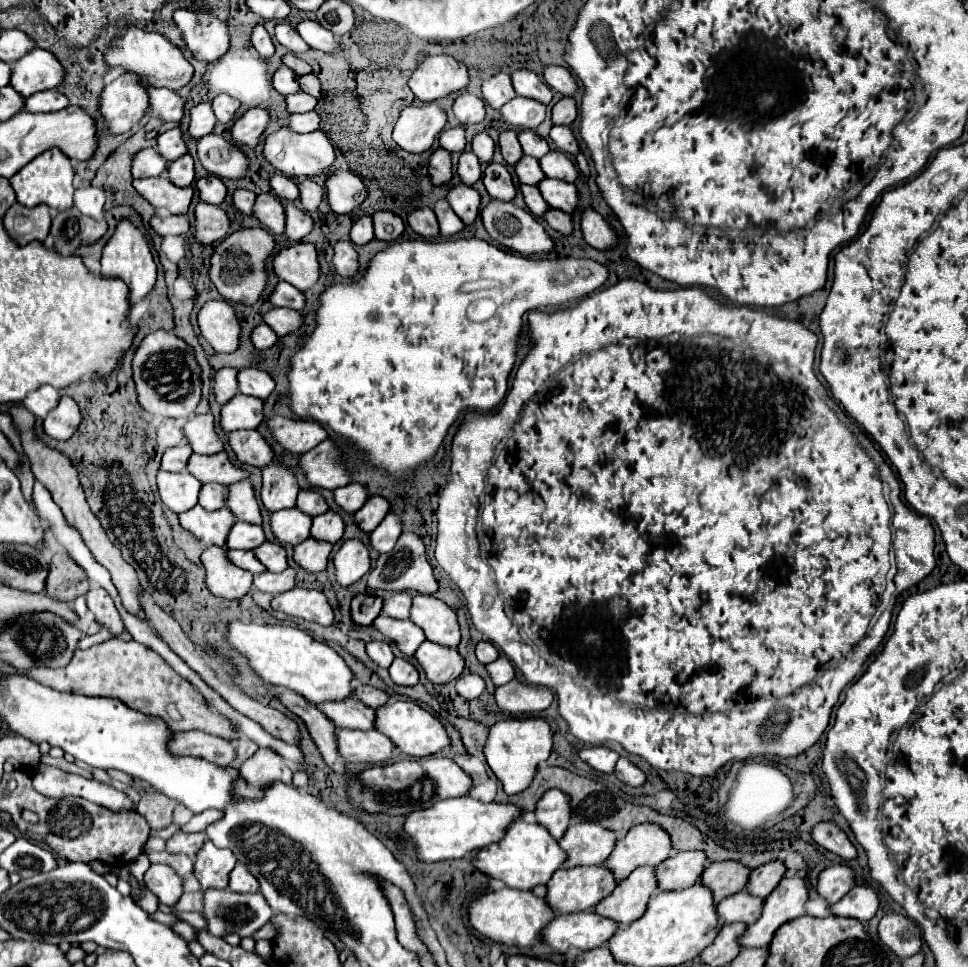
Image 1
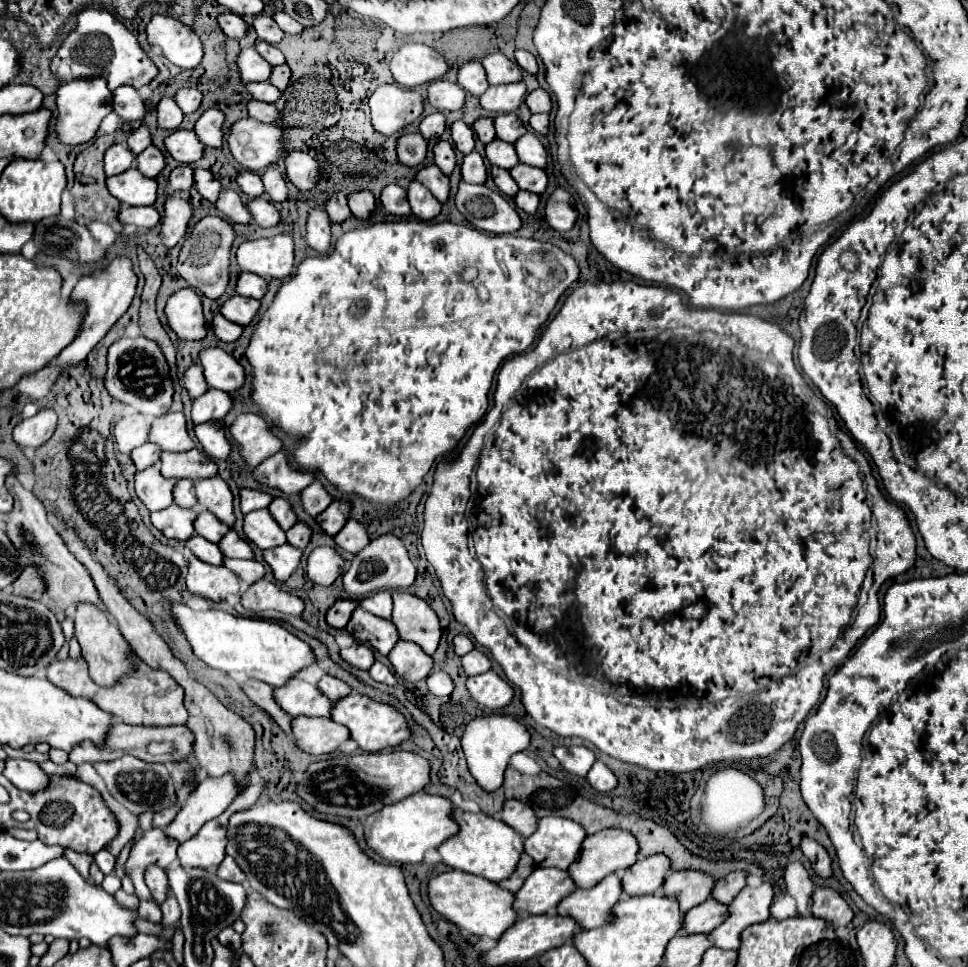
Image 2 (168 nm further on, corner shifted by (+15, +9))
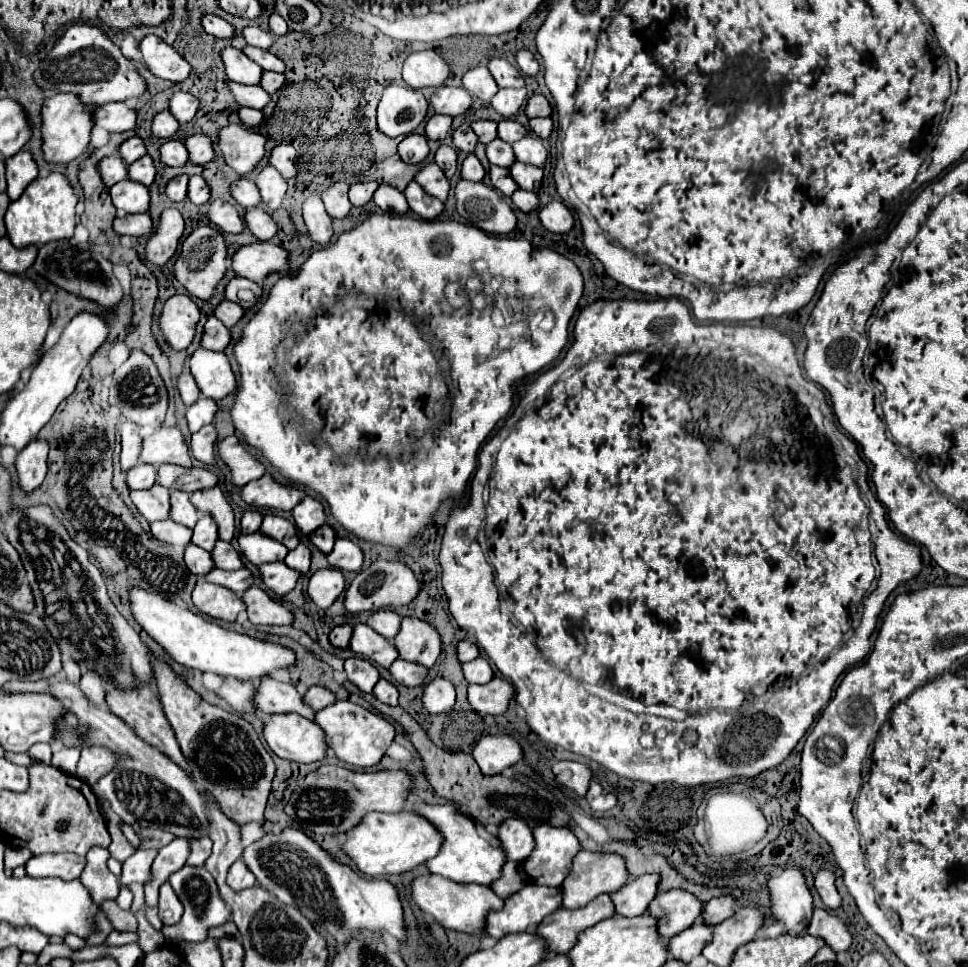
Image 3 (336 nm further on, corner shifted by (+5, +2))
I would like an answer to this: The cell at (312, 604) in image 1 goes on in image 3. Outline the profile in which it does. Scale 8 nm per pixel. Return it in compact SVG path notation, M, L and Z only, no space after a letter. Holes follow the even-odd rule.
M252 586L244 592L242 600L246 602L246 612L252 624L292 624L294 614L282 606L280 600L268 596L260 586Z

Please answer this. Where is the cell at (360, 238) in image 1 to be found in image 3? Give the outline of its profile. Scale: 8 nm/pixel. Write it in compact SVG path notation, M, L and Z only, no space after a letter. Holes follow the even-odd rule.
M336 182L328 190L322 192L322 200L326 206L326 212L332 218L346 218L350 214L350 200L348 200L348 184Z

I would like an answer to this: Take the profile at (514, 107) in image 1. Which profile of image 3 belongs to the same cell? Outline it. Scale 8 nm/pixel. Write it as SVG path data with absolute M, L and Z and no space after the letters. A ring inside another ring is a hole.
M506 88L506 90L498 90L496 96L492 98L492 106L494 110L504 116L504 118L512 118L520 106L526 102L526 88Z

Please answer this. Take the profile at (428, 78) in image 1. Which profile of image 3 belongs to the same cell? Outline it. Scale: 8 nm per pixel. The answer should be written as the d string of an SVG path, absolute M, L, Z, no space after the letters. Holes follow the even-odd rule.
M422 50L410 54L402 68L404 82L416 90L428 86L442 86L448 74L450 74L448 64L434 50Z

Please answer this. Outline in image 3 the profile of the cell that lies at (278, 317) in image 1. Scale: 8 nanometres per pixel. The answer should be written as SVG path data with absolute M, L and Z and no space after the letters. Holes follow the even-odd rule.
M224 300L224 302L216 308L216 312L214 312L214 316L216 316L218 320L222 320L224 326L228 326L228 328L232 328L244 314L246 314L246 310L244 310L242 306L230 302L230 300Z

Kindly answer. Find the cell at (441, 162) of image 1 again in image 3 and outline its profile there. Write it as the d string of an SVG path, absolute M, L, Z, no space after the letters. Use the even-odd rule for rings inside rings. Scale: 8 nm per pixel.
M410 134L406 136L400 146L398 146L398 156L406 162L406 164L420 164L426 160L428 156L428 142L424 136L418 134Z

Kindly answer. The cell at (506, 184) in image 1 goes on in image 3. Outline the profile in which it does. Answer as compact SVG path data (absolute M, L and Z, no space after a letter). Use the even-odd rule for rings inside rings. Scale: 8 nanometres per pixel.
M468 154L466 160L462 162L462 178L470 180L470 182L482 182L486 176L480 160L474 154Z

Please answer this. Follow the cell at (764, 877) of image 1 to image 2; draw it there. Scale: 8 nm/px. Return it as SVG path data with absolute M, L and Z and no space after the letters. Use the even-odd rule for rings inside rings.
M734 871L730 875L726 875L724 879L716 881L714 889L712 889L712 899L716 899L718 903L728 905L738 893L740 889L746 885L746 873L742 871Z

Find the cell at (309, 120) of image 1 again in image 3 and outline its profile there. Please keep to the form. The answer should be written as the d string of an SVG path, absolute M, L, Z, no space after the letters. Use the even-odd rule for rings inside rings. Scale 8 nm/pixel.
M240 108L240 120L242 120L244 126L258 128L258 126L264 124L264 112L254 110L254 108Z

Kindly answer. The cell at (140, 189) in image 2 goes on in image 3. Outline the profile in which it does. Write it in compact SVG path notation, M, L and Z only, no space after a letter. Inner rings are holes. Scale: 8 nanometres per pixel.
M130 178L114 184L110 188L110 196L112 196L114 206L128 214L148 212L148 208L150 208L150 190Z

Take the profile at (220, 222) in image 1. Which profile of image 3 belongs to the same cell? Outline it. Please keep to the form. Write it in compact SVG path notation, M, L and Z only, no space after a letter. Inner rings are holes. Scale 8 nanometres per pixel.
M168 208L160 216L160 226L146 244L146 260L164 266L178 250L180 238L184 236L184 218L176 208Z

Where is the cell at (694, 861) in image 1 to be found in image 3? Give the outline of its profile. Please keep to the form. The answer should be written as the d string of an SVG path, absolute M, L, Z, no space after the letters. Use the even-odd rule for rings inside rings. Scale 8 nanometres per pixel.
M646 874L632 878L618 892L612 894L616 914L620 916L640 916L648 910L648 904L658 894L658 874Z

